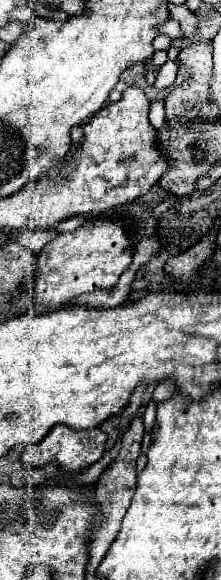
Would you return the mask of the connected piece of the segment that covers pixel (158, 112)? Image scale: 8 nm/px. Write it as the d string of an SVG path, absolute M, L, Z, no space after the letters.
M161 100L151 102L149 122L151 122L155 128L161 128L161 126L163 126L163 122L165 122L165 112L163 112L163 102L161 102Z

